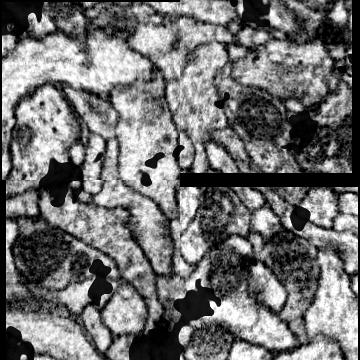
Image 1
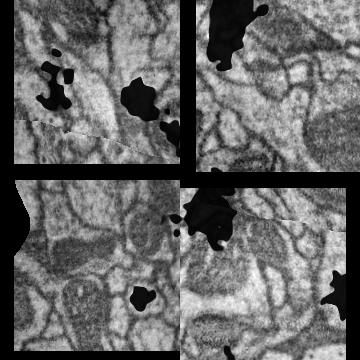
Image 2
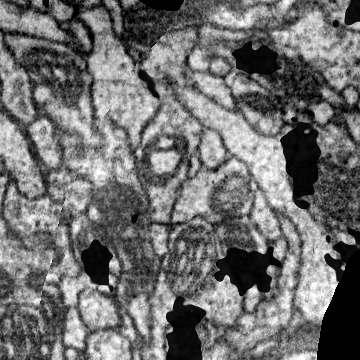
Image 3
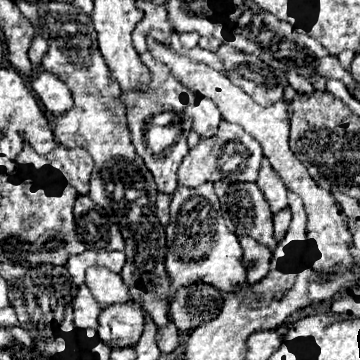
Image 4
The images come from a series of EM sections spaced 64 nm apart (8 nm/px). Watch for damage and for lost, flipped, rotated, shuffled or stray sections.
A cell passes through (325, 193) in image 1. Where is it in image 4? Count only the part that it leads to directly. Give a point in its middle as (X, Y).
(282, 220)

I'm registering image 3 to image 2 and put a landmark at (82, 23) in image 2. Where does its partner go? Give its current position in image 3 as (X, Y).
(61, 73)

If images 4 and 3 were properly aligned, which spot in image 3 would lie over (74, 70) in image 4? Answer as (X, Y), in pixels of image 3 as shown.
(67, 114)

